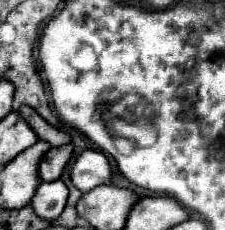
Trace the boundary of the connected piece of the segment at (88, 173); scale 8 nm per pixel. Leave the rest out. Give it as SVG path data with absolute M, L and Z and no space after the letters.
M86 149L82 155L76 157L70 177L72 177L74 187L78 187L82 193L98 185L108 185L112 179L108 157L102 151Z

